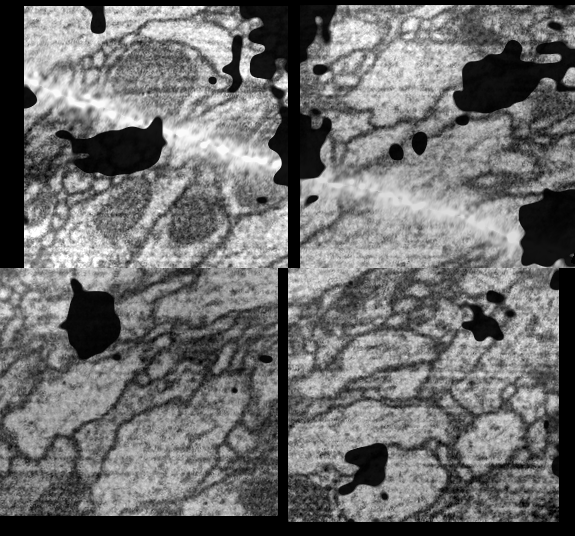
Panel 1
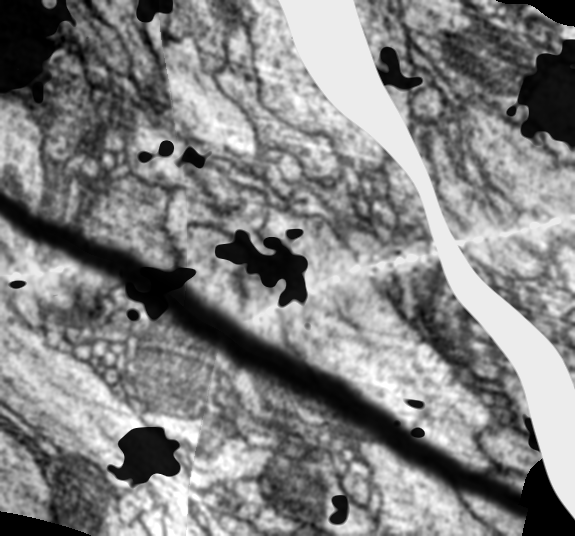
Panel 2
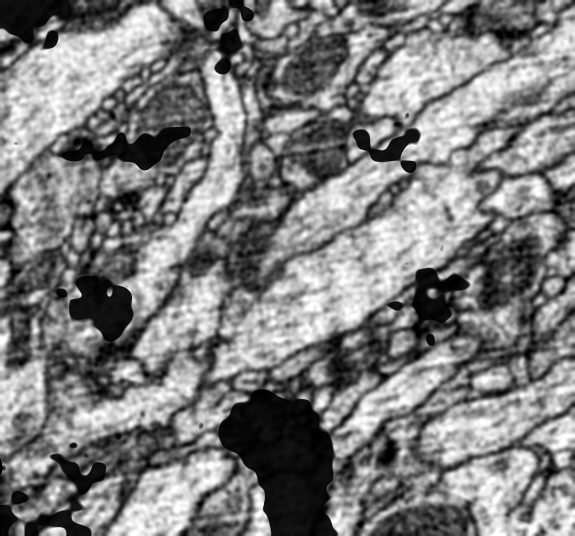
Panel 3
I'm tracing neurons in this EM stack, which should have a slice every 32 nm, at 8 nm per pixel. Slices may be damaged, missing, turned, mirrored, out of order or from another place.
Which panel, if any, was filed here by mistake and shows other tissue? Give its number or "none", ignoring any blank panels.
none

